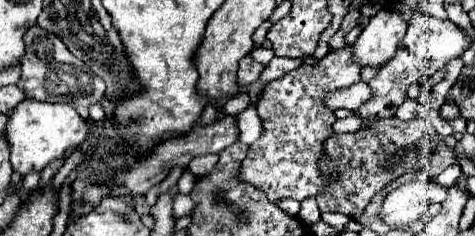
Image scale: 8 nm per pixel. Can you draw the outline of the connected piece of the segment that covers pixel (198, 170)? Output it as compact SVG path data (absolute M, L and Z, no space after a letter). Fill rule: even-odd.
M207 154L207 156L199 156L199 158L195 158L191 164L189 164L189 170L193 172L193 174L207 174L207 172L211 172L213 170L213 166L217 164L217 154Z

